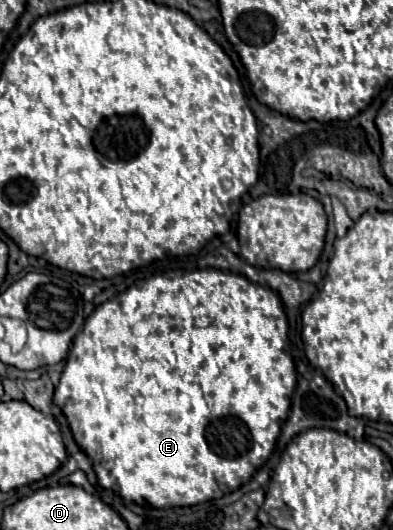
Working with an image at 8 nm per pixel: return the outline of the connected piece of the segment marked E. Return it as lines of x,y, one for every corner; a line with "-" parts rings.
220,269
178,270
178,277
169,274
154,275
116,295
114,299
98,305
86,319
82,331
78,331
78,335
74,337
74,345
62,371
60,385
56,387
54,403
68,417
72,435
80,449
92,459
98,483
118,493
126,503
164,509
192,507
202,501
220,499
222,495
236,491
240,485
248,483
252,475
268,461
280,429
288,417
290,395
297,384
297,372
292,357
284,351
286,331
288,321
278,293
256,285
244,275

